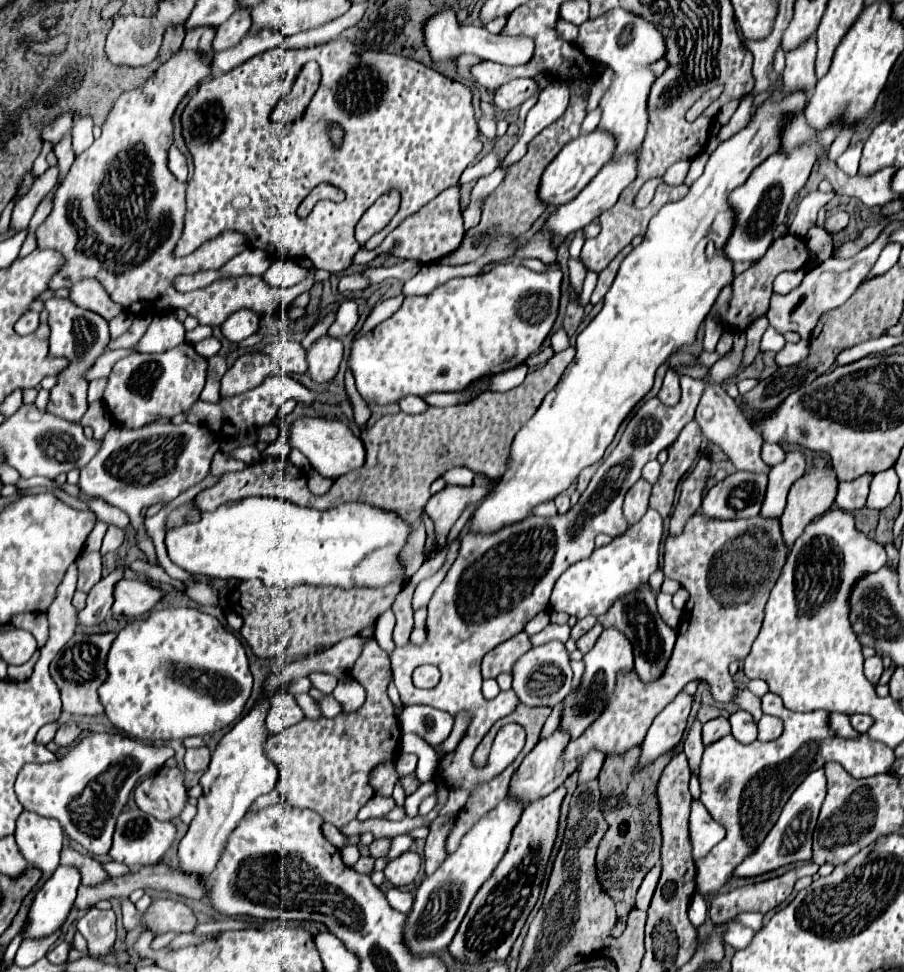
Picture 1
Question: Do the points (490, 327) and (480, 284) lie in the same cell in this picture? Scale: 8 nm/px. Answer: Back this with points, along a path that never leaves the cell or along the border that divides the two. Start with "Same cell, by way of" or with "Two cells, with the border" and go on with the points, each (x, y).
Same cell, by way of (477, 311)

